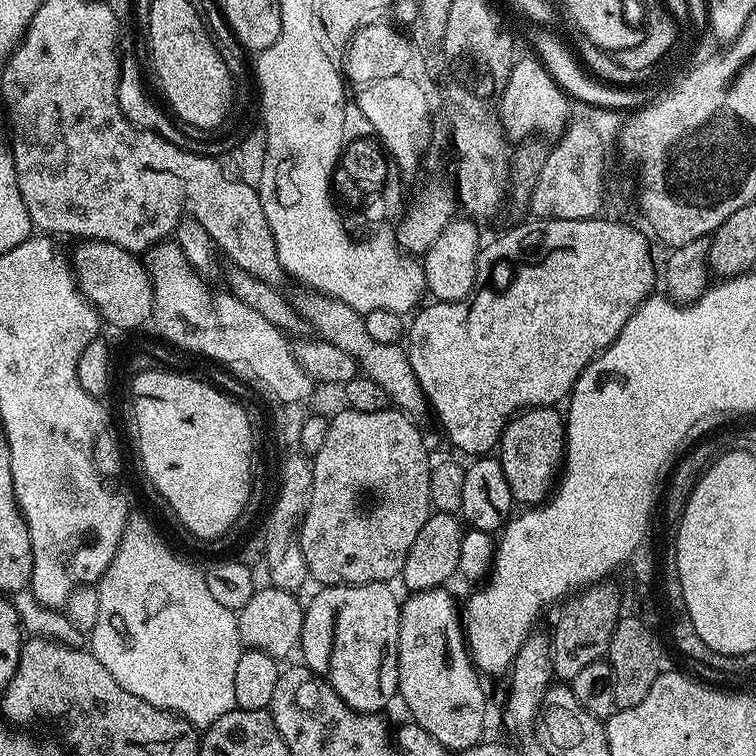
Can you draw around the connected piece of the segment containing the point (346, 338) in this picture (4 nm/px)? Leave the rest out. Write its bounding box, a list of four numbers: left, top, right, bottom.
[294,290,430,418]

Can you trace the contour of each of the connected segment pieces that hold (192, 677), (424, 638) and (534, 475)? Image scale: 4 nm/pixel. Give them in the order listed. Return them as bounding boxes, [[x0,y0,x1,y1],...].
[[90,514,242,730],[398,587,484,753],[498,406,565,506]]

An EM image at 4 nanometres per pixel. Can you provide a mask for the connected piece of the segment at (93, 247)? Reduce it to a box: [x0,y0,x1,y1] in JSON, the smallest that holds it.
[74,240,154,328]

